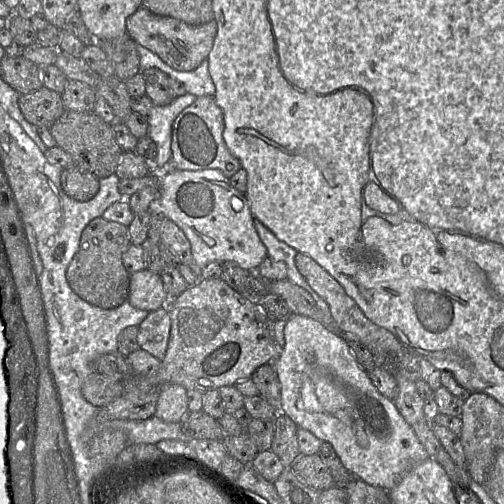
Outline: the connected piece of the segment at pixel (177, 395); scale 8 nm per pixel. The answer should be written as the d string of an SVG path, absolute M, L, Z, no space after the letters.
M179 384L160 386L156 417L164 422L179 423L188 412L186 388Z

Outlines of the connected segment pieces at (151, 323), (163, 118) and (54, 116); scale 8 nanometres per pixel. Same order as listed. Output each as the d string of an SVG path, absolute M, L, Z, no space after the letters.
M167 307L148 312L138 326L138 345L162 361L170 338L171 319Z
M186 93L165 106L153 106L148 115L148 136L155 142L158 154L152 173L162 172L169 167L171 159L172 126L176 117L197 97Z
M44 86L28 94L22 94L19 107L29 123L37 128L48 129L66 111L62 95Z

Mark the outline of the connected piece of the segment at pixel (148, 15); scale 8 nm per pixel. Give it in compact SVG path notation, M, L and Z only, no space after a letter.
M140 7L126 19L127 34L141 46L149 49L177 71L194 71L208 58L217 33L213 19L200 25L190 25L176 18L160 15Z

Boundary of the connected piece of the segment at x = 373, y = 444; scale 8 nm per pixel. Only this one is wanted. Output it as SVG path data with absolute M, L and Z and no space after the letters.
M291 314L291 316L287 319L287 323L284 328L284 340L284 346L280 350L277 358L273 363L280 384L280 413L285 414L292 421L294 421L298 428L308 430L321 441L330 443L333 446L343 465L350 472L355 474L358 479L363 480L364 482L368 483L369 485L372 485L373 487L390 491L397 485L401 478L410 469L430 457L424 446L418 440L413 427L405 421L403 416L396 408L394 401L383 396L376 389L376 387L370 380L368 373L358 364L356 358L354 357L348 346L347 340L341 333L335 331L334 329L329 329L321 322L318 322L307 316Z

